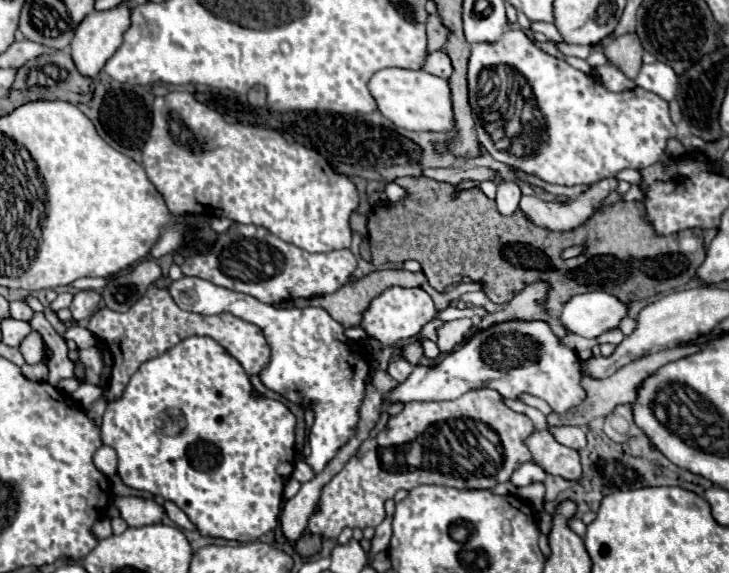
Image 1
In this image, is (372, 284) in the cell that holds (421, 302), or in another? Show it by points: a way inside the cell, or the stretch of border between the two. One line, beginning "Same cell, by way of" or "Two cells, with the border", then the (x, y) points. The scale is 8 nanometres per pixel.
Two cells, with the border (365, 311), (370, 307), (372, 300), (376, 296), (381, 296), (382, 292), (385, 292), (388, 288), (418, 287), (430, 295), (438, 312)

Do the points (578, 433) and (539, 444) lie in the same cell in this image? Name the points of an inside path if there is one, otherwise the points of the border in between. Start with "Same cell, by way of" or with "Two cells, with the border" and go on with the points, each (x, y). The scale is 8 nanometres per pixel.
Two cells, with the border (547, 425), (547, 431), (550, 431), (556, 442), (579, 452)

